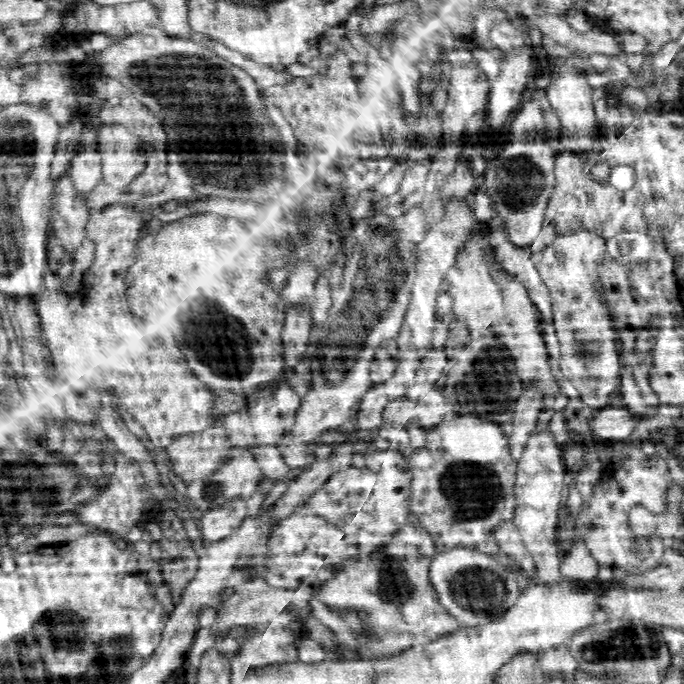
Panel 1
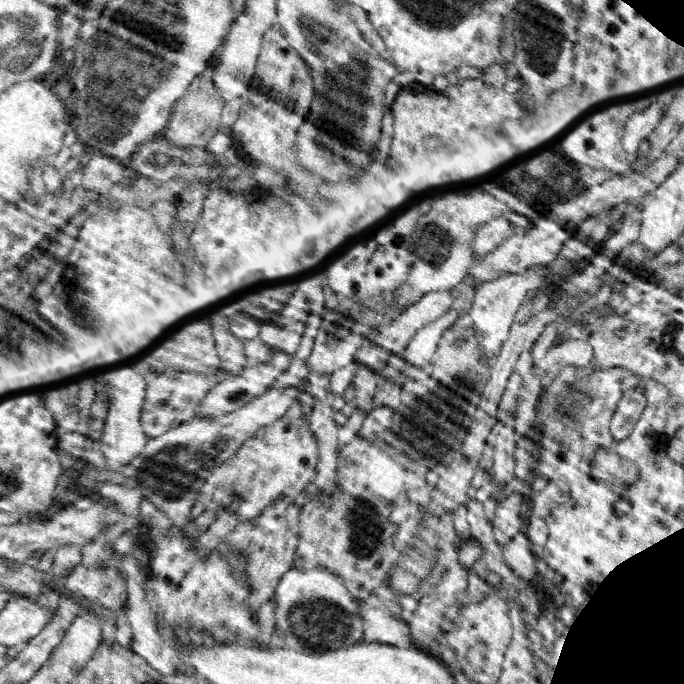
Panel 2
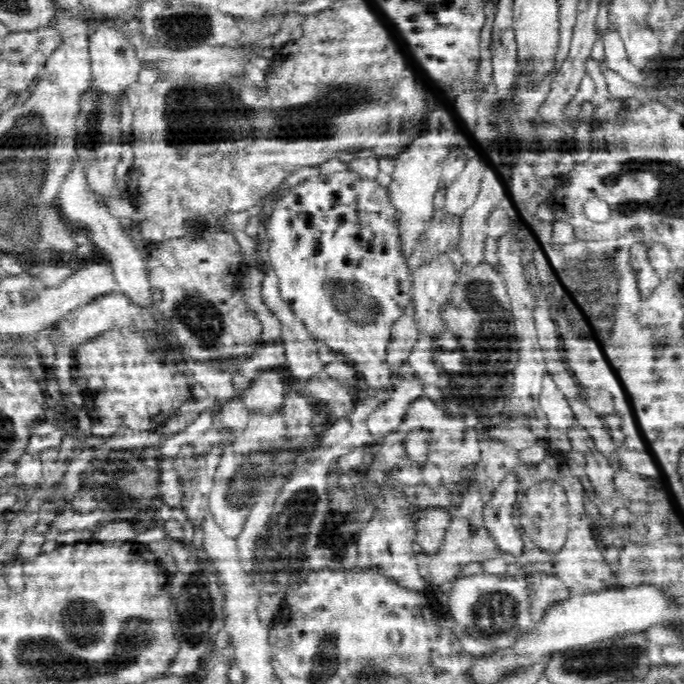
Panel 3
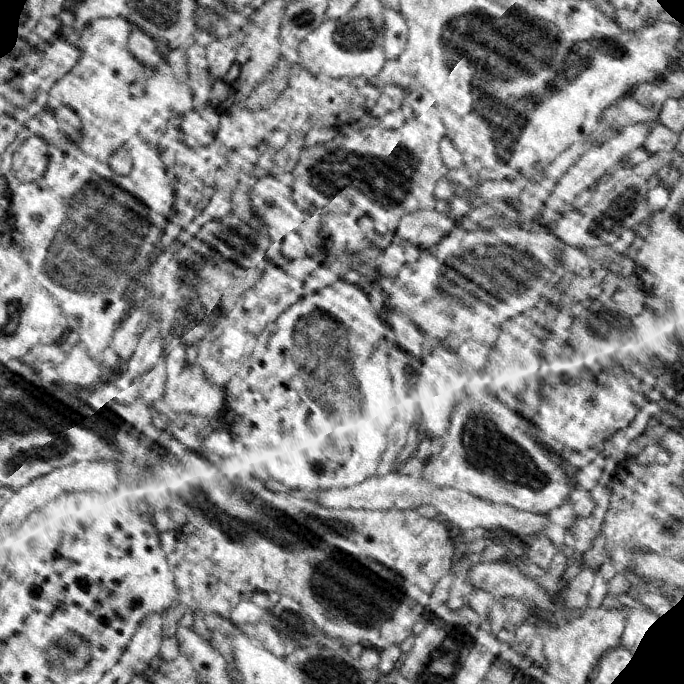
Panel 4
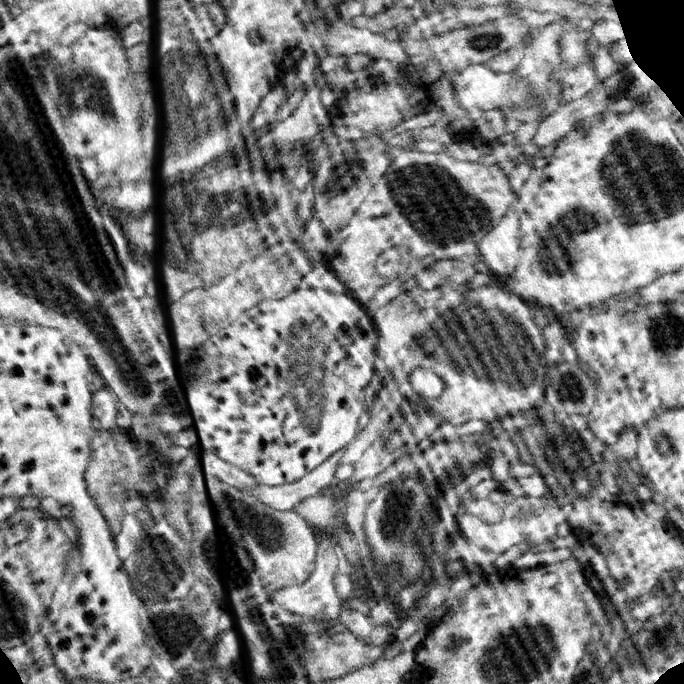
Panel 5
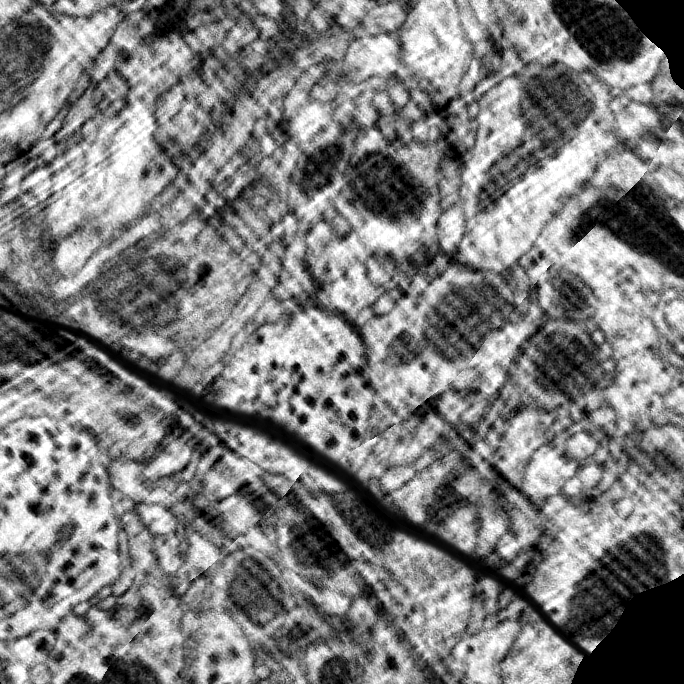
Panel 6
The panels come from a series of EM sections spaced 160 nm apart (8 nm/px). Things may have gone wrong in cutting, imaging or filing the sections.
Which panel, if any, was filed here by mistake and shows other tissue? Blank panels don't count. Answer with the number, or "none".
none

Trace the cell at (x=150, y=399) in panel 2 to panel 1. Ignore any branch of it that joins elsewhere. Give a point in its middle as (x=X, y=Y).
(x=217, y=525)

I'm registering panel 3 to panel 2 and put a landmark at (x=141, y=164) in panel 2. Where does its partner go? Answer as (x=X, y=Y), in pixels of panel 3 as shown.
(x=73, y=262)

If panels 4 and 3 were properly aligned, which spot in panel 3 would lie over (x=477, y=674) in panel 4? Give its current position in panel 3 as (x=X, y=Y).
(x=58, y=120)

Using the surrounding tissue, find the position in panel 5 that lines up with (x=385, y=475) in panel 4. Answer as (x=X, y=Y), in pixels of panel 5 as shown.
(x=301, y=487)

